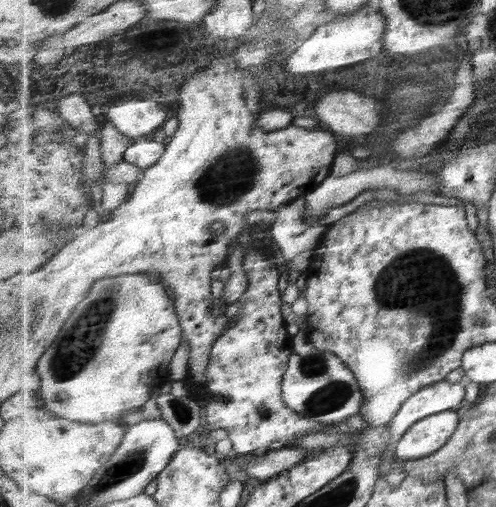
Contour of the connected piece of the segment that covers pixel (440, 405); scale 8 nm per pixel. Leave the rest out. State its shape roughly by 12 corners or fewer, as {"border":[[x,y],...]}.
{"border":[[441,381],[407,400],[389,426],[394,444],[418,421],[456,410],[466,381]]}

